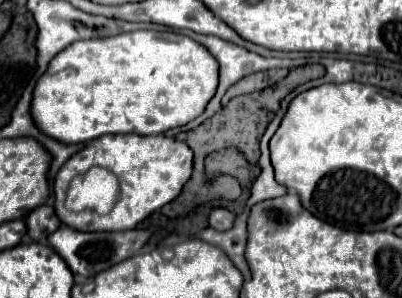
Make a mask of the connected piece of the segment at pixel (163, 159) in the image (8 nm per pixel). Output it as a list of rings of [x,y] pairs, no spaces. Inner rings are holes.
[[[104,135],[100,139],[90,141],[72,155],[64,167],[58,171],[54,179],[54,209],[58,217],[78,229],[78,231],[124,231],[134,229],[142,219],[146,219],[156,209],[170,203],[186,185],[192,175],[192,149],[184,141],[176,141],[174,137],[166,135]],[[90,167],[102,167],[116,175],[120,183],[120,195],[116,205],[106,213],[98,215],[94,211],[80,211],[72,213],[66,209],[66,189],[76,175],[86,173]]]

